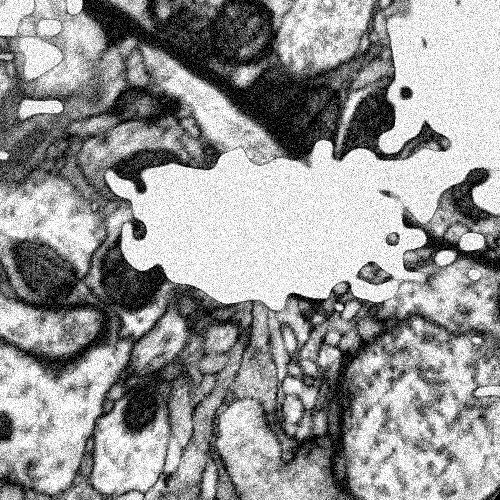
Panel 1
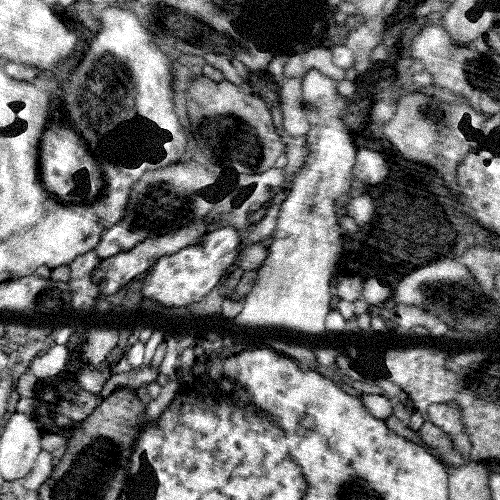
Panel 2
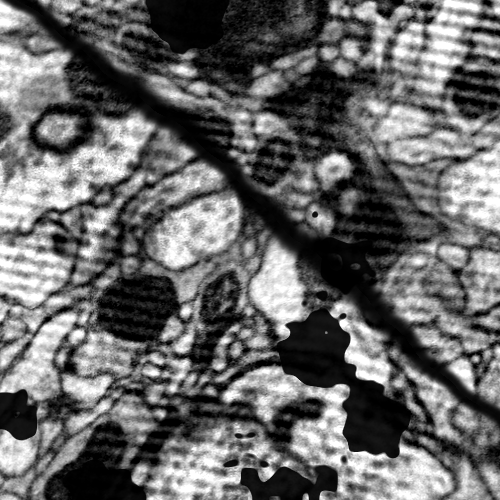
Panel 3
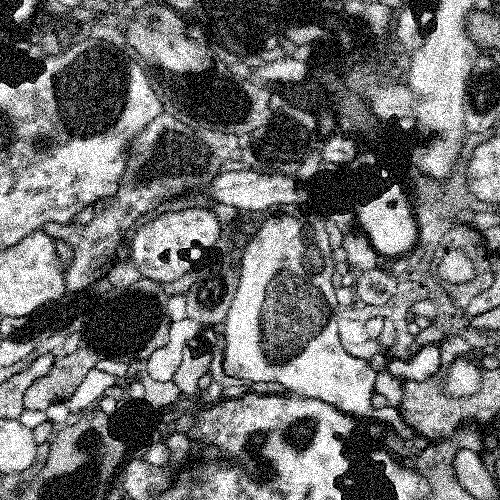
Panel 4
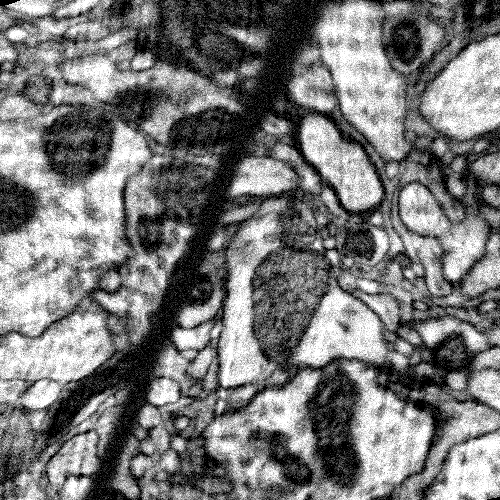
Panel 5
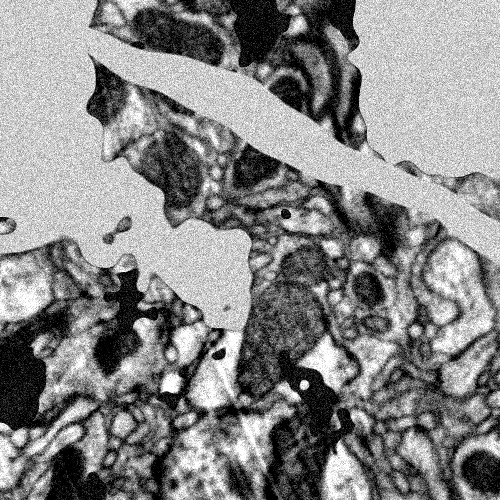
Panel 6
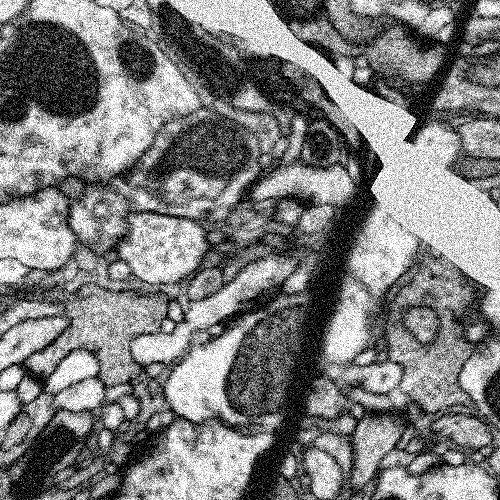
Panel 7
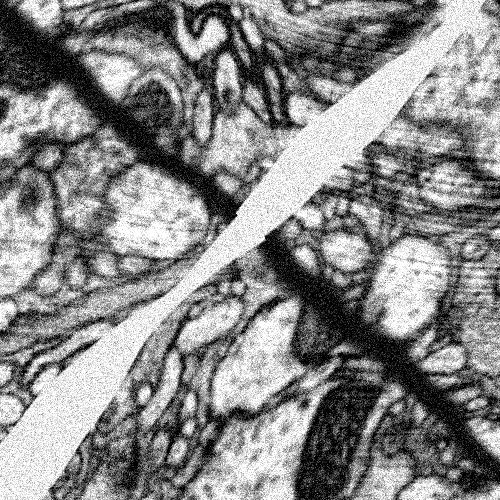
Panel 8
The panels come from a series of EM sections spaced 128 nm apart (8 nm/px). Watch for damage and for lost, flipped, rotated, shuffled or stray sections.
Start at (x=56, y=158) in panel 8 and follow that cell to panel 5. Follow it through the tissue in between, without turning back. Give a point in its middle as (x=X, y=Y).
(x=113, y=281)

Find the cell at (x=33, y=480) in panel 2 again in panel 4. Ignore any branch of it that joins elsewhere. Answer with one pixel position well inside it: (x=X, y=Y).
(x=41, y=433)

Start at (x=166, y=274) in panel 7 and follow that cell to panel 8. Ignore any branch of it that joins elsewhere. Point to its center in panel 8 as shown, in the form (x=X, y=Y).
(x=162, y=214)

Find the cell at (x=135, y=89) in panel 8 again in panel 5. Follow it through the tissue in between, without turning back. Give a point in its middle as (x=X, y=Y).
(x=173, y=208)

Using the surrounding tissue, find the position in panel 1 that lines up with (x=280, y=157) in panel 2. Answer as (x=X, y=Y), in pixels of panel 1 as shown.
(x=180, y=143)

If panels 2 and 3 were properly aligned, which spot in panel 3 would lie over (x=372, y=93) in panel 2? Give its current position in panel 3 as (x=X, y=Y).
(x=358, y=93)

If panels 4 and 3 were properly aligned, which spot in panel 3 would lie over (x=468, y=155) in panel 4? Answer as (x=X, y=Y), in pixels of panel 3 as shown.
(x=451, y=175)

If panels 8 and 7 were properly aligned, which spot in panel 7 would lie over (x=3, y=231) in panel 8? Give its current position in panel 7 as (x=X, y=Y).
(x=22, y=222)

